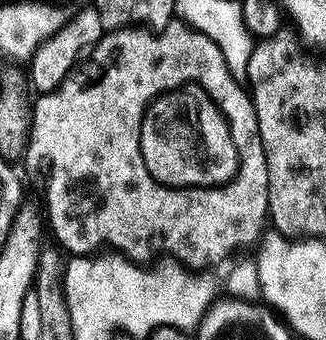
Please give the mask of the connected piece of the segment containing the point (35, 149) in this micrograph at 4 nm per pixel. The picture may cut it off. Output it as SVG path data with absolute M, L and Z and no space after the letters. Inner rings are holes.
M172 23L160 31L150 31L145 27L128 27L115 29L106 32L97 40L97 44L93 46L91 52L78 64L77 68L72 69L67 75L67 79L63 79L63 83L53 93L43 93L36 98L37 102L32 102L31 116L29 118L29 142L25 147L25 155L23 165L26 165L33 173L45 173L45 209L47 214L47 225L53 228L53 237L58 246L66 254L69 255L93 255L104 245L110 245L110 250L116 251L120 256L128 258L134 263L149 263L156 253L166 253L166 258L172 259L174 262L180 263L184 268L190 271L201 271L208 265L217 265L220 261L225 261L232 255L236 249L245 249L248 245L256 246L260 242L263 234L267 229L267 218L269 216L269 184L267 183L267 155L263 147L263 139L259 135L259 119L255 115L255 107L253 106L253 98L249 95L249 90L242 82L237 81L236 77L228 70L228 65L224 61L223 53L219 47L215 45L207 37L190 29L184 23ZM192 83L196 88L201 89L210 99L217 104L217 110L225 117L225 122L229 125L229 134L235 143L235 151L237 152L236 180L238 183L230 183L220 187L211 189L174 189L172 185L161 185L147 171L147 167L143 163L143 155L141 154L141 144L139 143L139 135L141 134L141 124L145 118L145 110L149 107L149 102L158 96L159 91L172 91L188 86Z

